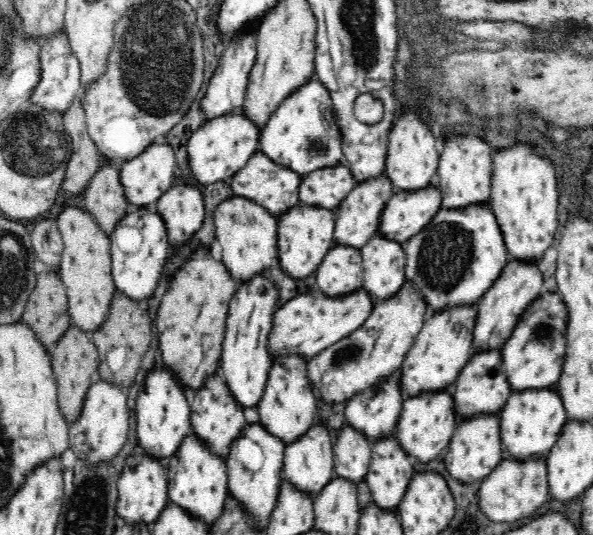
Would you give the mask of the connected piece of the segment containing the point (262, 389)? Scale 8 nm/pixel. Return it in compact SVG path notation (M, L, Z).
M268 277L252 279L235 292L230 303L226 334L223 340L220 377L226 385L226 392L234 403L245 408L256 408L265 395L269 383L270 369L274 362L266 350L266 339L270 333L270 316L277 309L274 307L276 289Z

